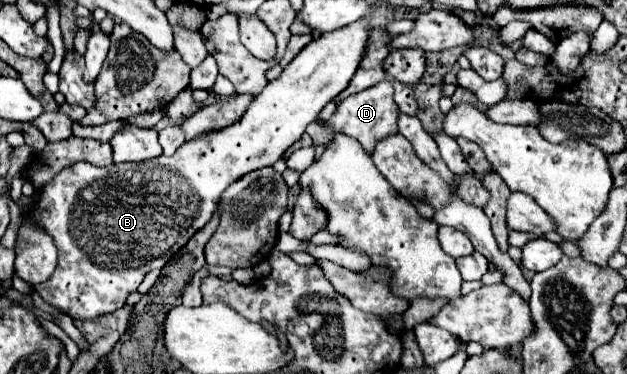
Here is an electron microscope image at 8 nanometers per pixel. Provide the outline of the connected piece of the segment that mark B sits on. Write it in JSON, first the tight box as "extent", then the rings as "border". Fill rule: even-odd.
{"extent":[31,19,369,319],"border":[[[357,19],[347,27],[315,37],[275,81],[269,81],[267,87],[253,97],[241,121],[183,143],[171,157],[161,155],[143,163],[113,163],[111,167],[95,167],[81,161],[59,171],[57,177],[41,189],[37,203],[31,207],[31,215],[39,219],[59,249],[55,273],[45,283],[35,285],[35,291],[49,305],[73,319],[95,319],[123,307],[129,293],[137,291],[143,277],[151,269],[161,269],[191,239],[191,235],[211,219],[227,185],[249,171],[279,161],[305,133],[307,125],[317,119],[321,109],[349,85],[367,51],[369,33],[369,19]]]}

